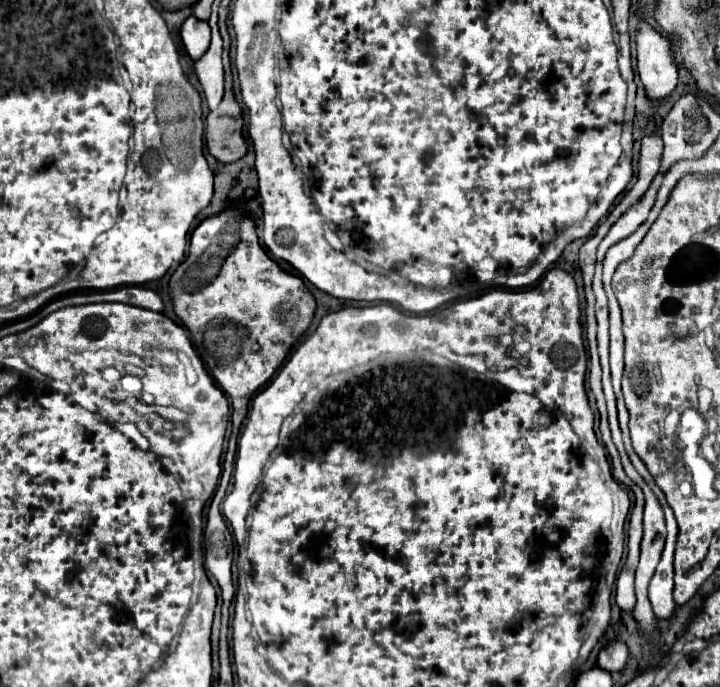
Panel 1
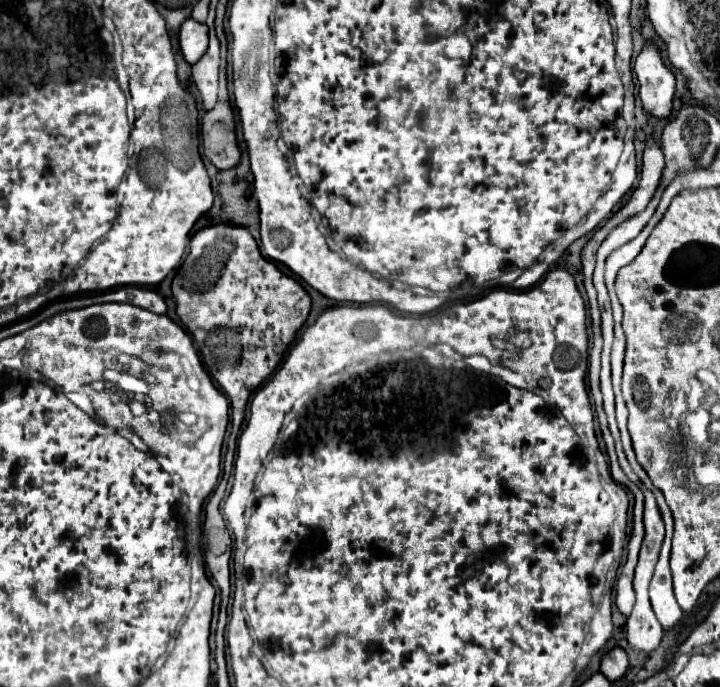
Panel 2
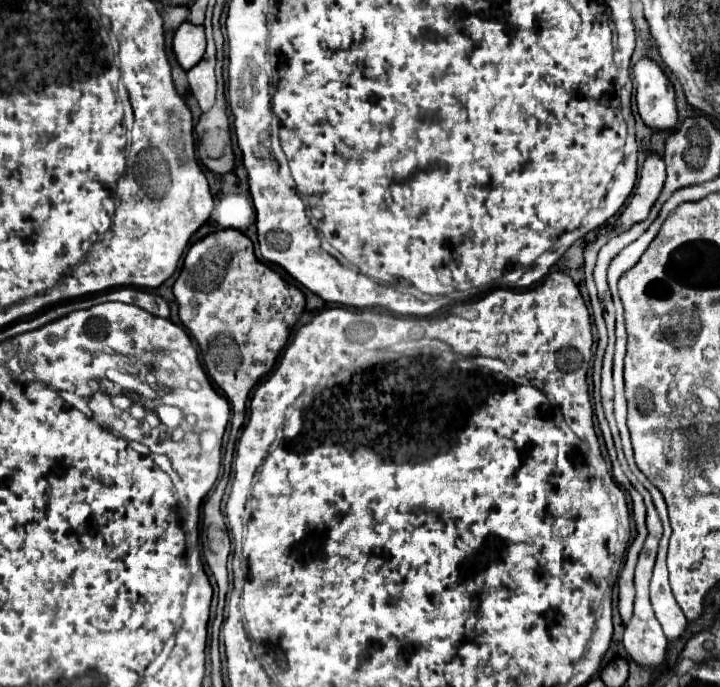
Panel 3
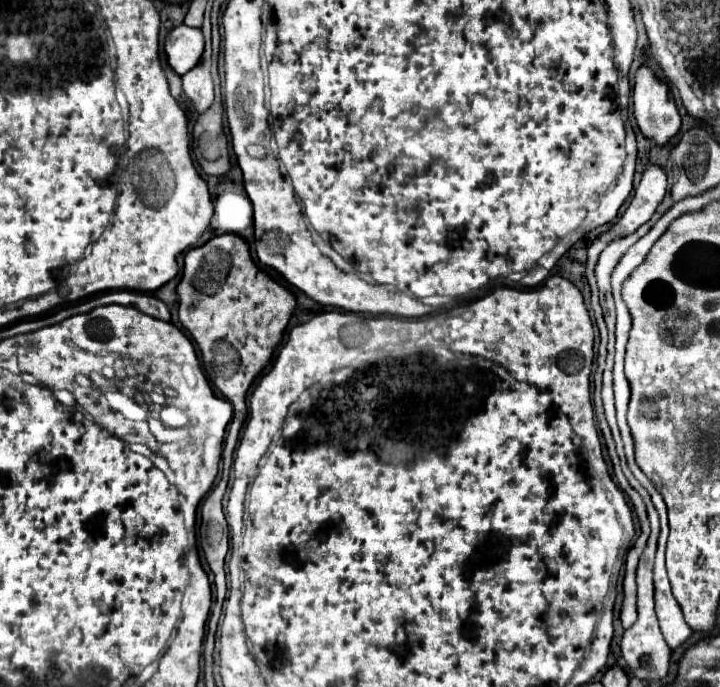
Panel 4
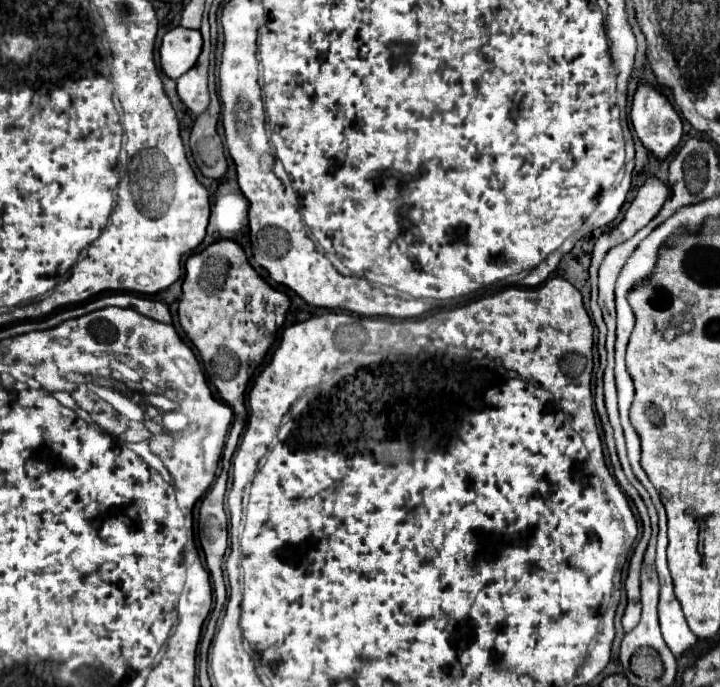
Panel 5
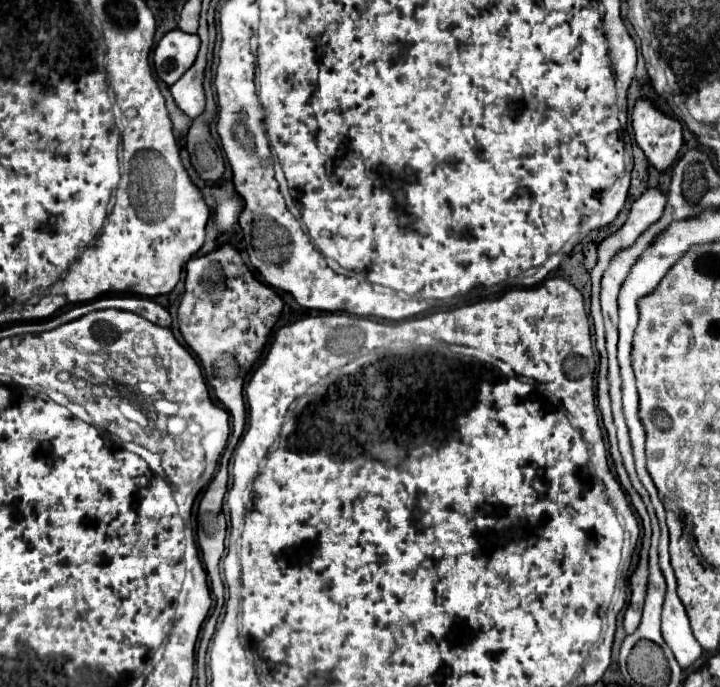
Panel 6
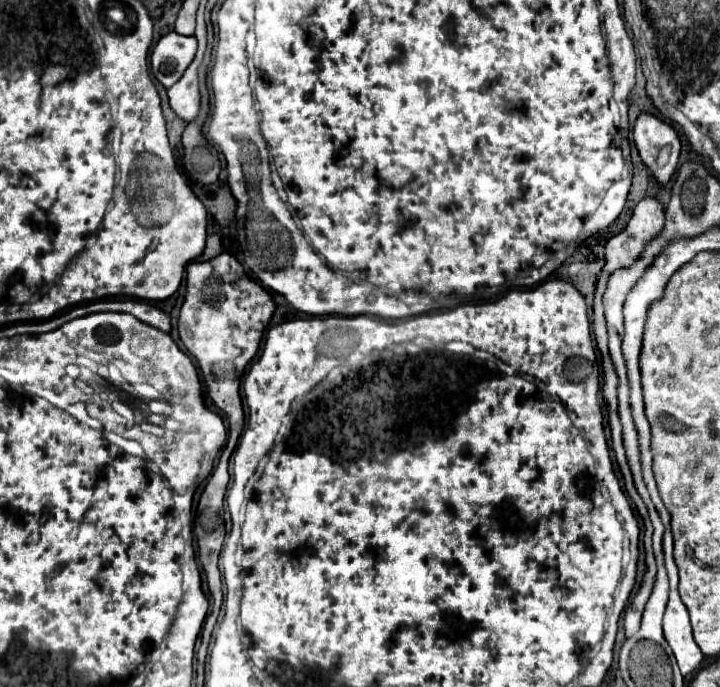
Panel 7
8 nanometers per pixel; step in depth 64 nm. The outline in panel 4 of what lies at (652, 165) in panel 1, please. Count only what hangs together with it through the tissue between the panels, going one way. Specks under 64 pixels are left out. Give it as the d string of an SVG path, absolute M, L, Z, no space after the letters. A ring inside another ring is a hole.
M648 166L646 168L646 172L644 172L644 176L642 176L642 180L640 180L640 184L638 184L638 188L636 188L636 194L634 194L634 198L632 198L632 202L630 202L630 206L626 208L626 212L622 214L622 218L604 234L604 238L596 238L594 242L592 242L592 246L588 248L588 264L586 264L586 278L588 278L588 284L590 284L590 290L592 290L592 310L594 310L594 318L596 318L596 324L598 324L598 330L600 330L600 356L598 356L598 370L602 370L602 366L604 366L604 354L606 354L606 340L608 340L608 332L606 332L606 324L604 324L604 318L602 318L602 308L600 308L600 304L598 304L598 296L596 296L596 276L594 276L594 266L596 266L596 262L598 262L598 256L600 256L600 252L602 252L602 248L604 246L608 246L612 240L616 240L616 238L622 238L622 236L628 236L628 234L632 234L632 232L636 232L642 224L646 224L650 218L652 218L652 214L656 212L656 208L658 208L658 204L664 200L664 196L666 196L666 172L660 168L660 166Z

